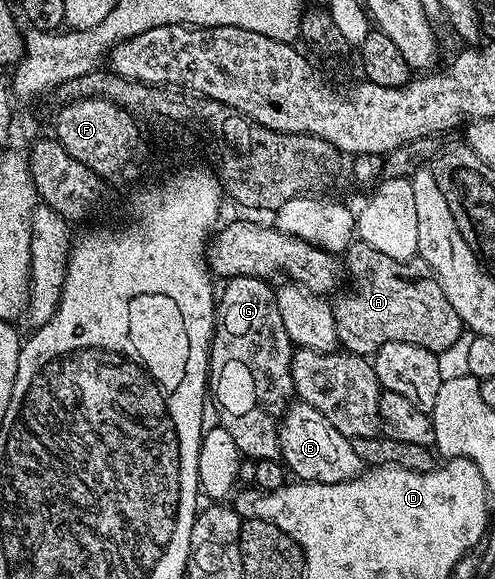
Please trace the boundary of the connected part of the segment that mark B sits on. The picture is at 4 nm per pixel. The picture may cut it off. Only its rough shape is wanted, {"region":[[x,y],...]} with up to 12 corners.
{"region":[[293,402],[278,455],[297,480],[344,483],[362,470],[352,440]]}

